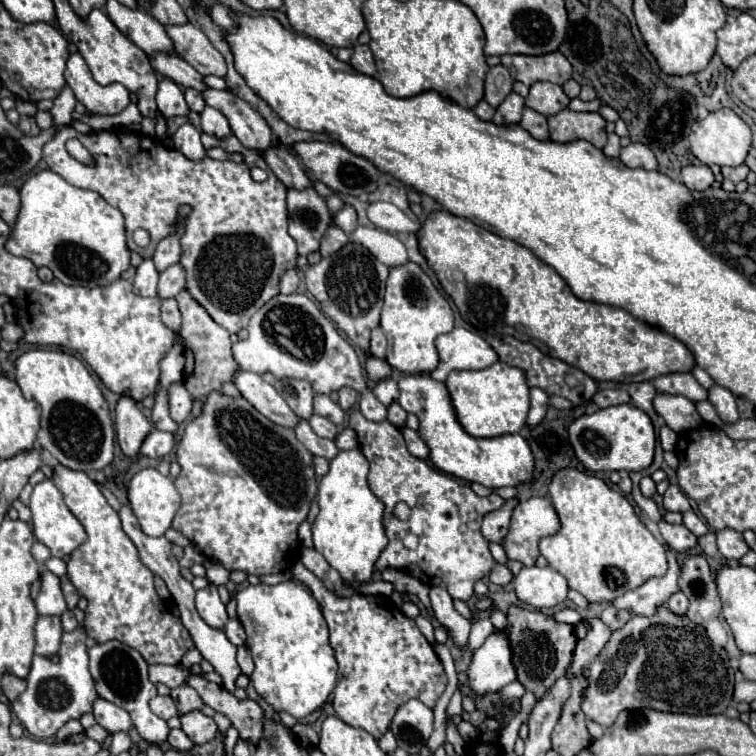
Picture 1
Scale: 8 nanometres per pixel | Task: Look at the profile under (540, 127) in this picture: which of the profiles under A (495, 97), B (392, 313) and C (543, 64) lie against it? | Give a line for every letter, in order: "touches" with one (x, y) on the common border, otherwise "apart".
A: apart
B: apart
C: apart

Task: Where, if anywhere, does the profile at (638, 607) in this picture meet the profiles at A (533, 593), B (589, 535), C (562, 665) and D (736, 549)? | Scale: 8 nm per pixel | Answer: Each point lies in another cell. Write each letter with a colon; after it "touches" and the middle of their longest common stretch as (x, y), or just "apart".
A: apart
B: touches (647, 580)
C: apart
D: apart

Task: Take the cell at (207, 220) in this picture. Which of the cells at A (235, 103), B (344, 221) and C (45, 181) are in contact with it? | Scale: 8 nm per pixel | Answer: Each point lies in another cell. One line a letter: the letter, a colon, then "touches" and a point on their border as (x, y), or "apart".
A: touches (244, 145)
B: apart
C: touches (99, 195)

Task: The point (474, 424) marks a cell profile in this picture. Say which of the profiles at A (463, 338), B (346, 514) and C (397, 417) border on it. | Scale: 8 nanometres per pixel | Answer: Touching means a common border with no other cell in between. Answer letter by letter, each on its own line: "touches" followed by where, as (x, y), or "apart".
A: touches (468, 369)
B: apart
C: apart

